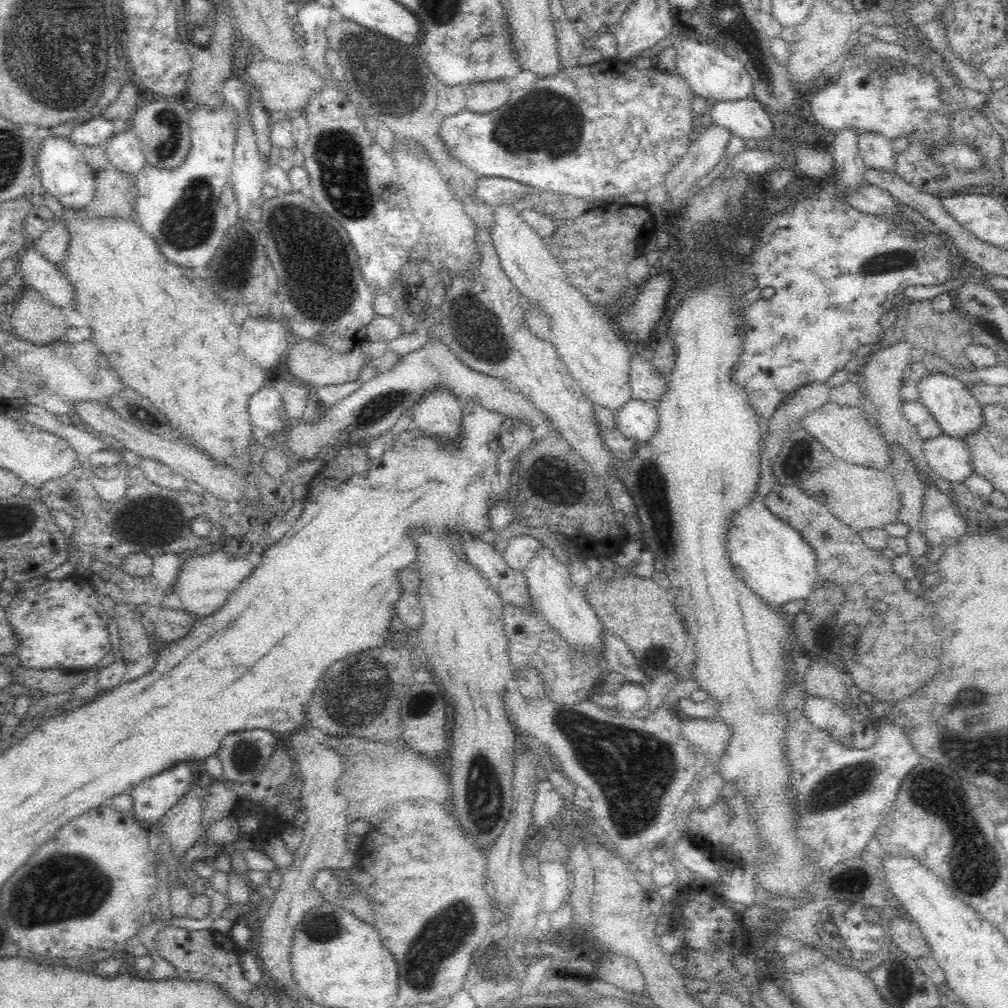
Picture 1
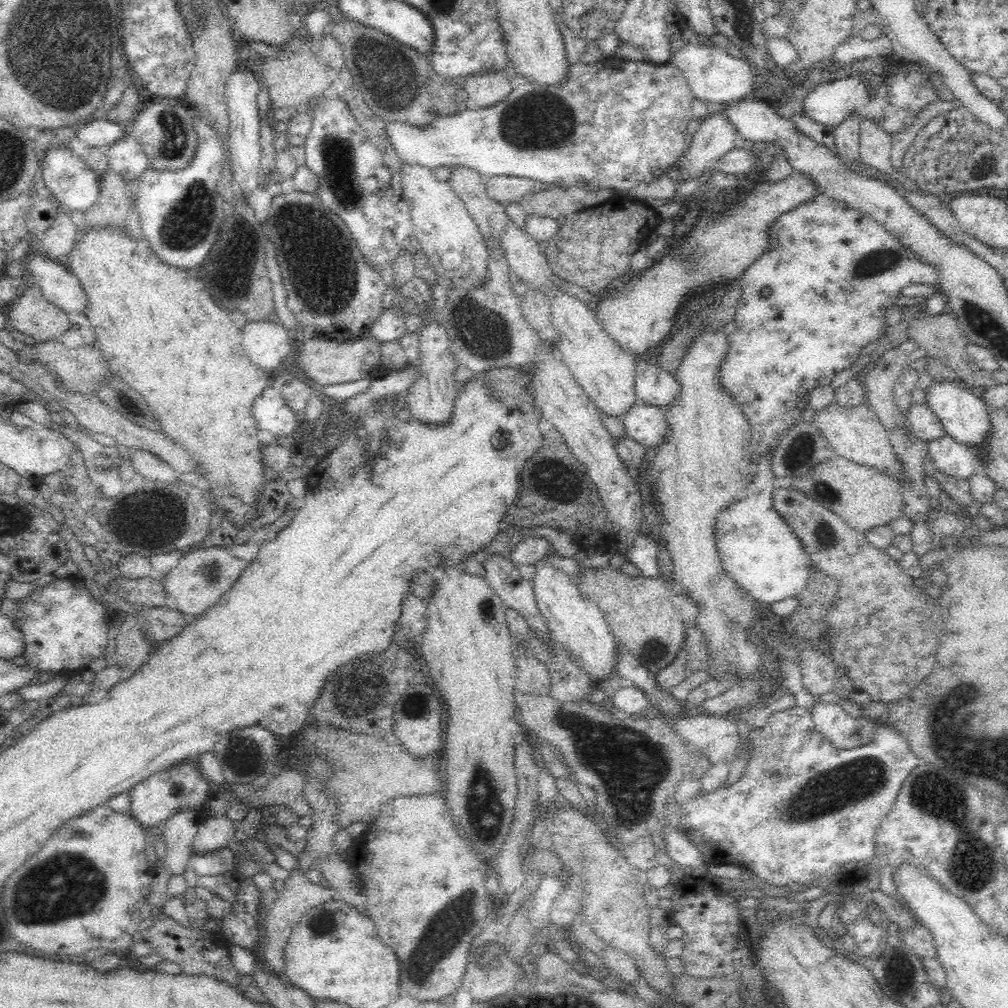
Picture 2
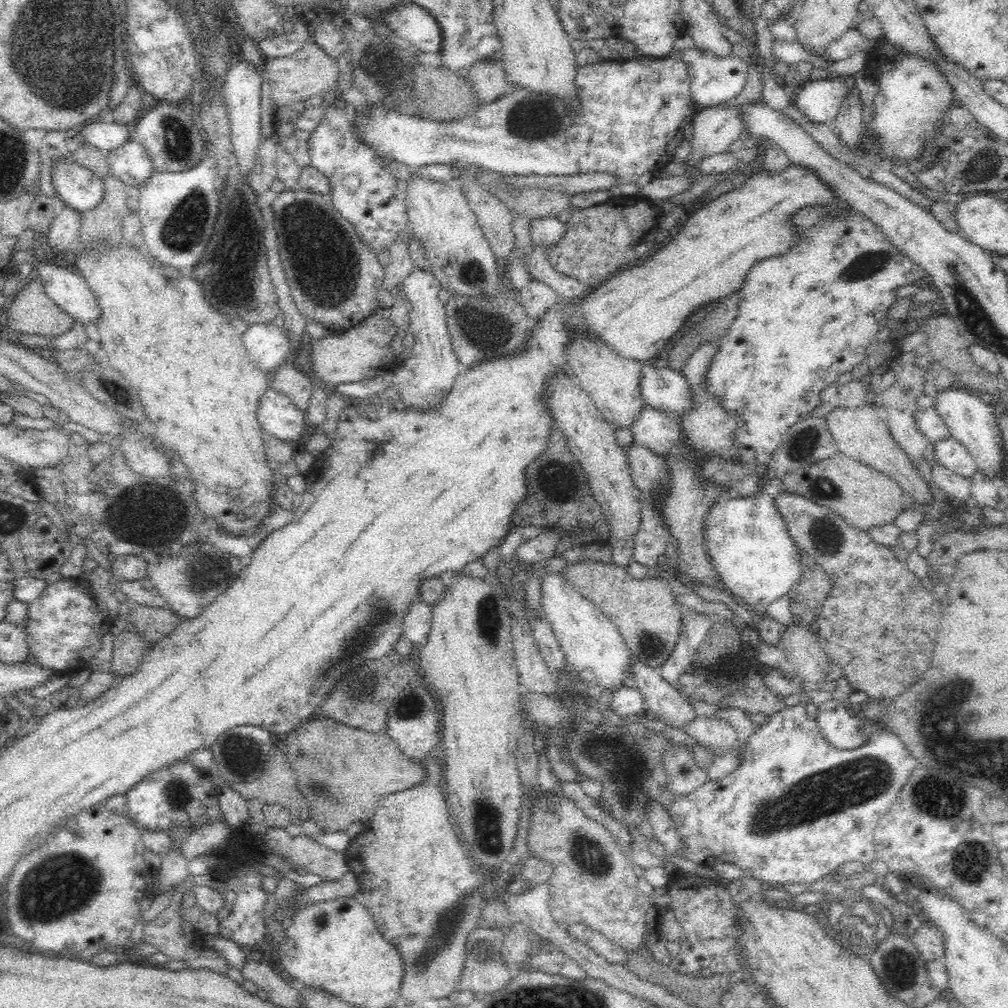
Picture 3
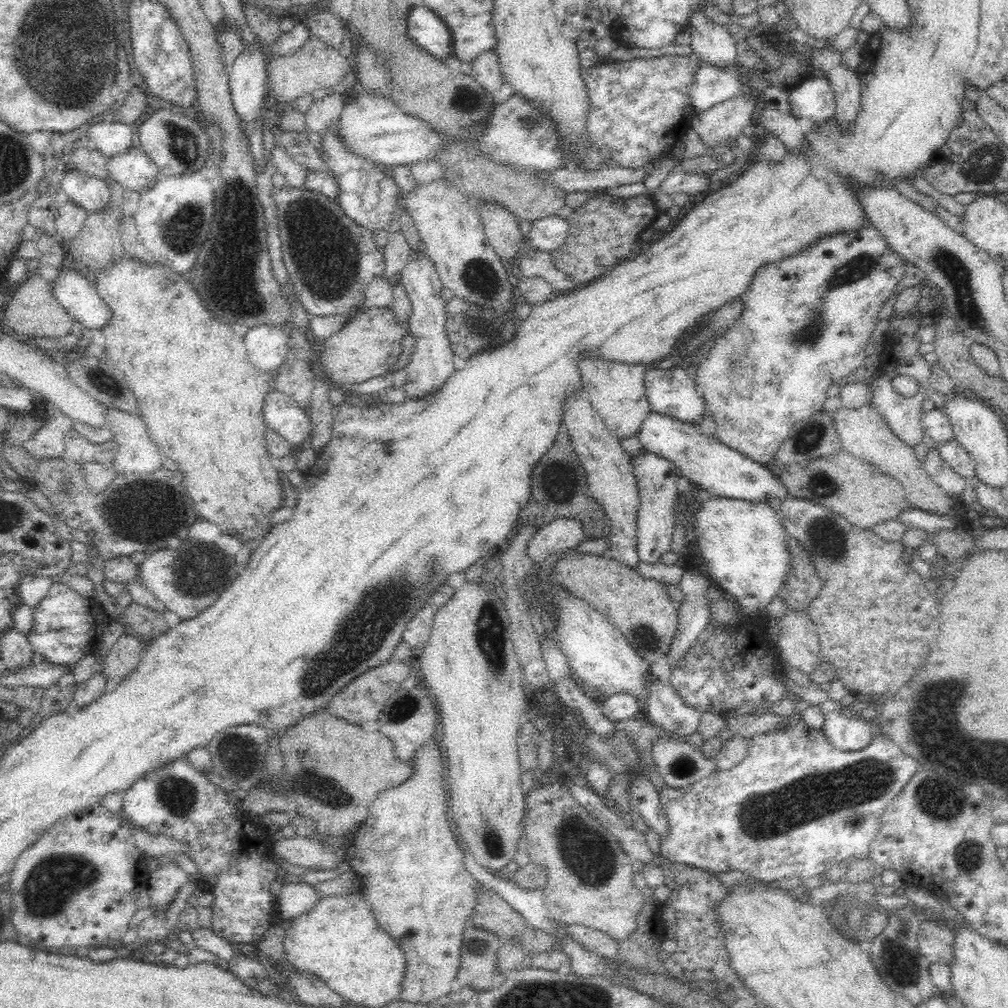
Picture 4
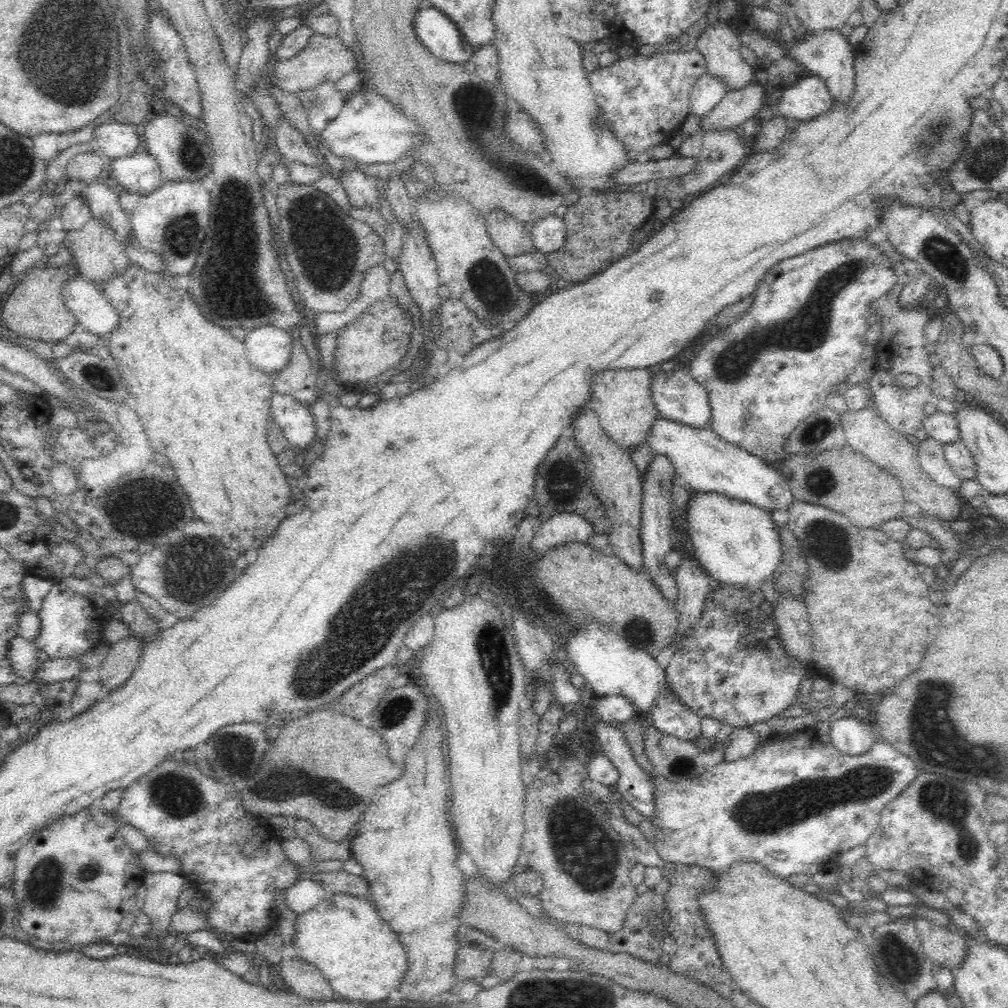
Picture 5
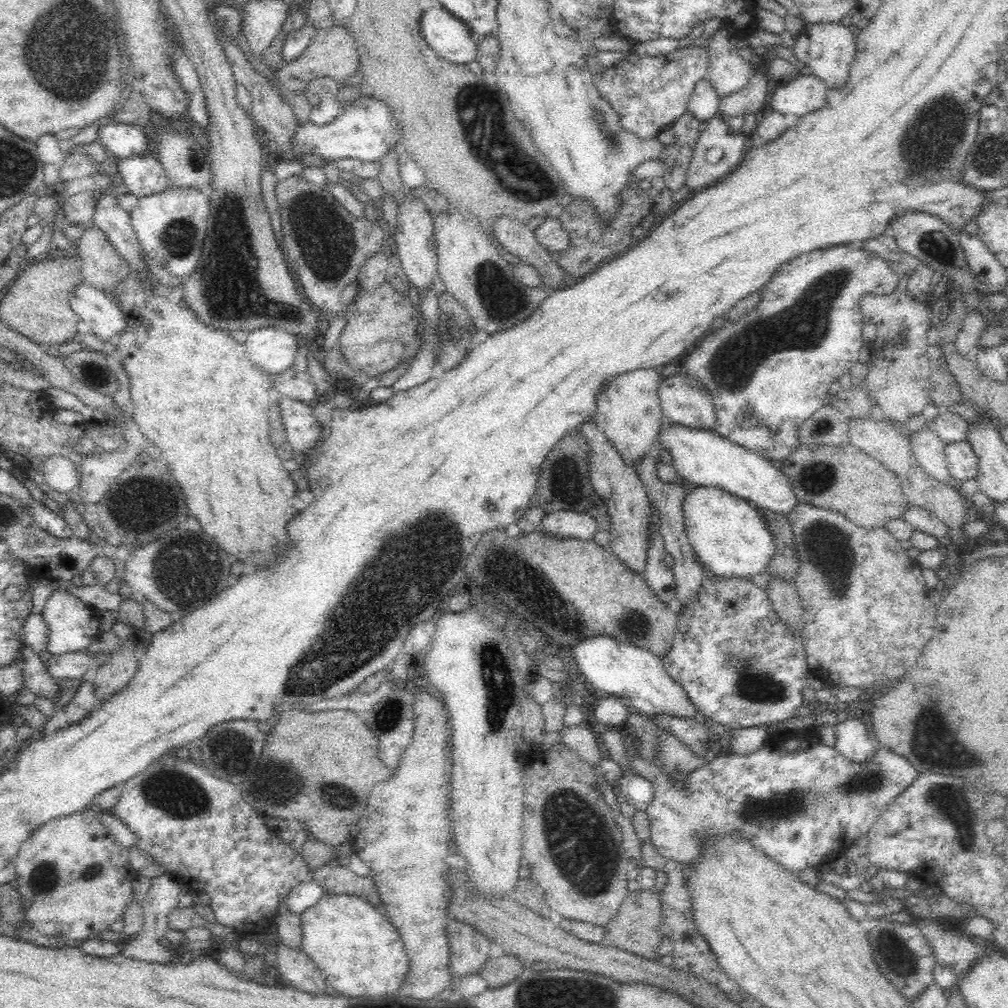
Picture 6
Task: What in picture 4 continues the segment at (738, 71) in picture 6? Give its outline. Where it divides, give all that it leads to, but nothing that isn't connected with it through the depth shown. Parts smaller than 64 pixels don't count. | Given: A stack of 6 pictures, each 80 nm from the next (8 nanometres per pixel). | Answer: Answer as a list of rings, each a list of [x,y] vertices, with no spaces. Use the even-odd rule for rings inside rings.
[[[703,8],[690,14],[689,31],[692,34],[690,47],[701,60],[716,66],[732,66],[736,61],[736,43],[728,30],[713,22]]]

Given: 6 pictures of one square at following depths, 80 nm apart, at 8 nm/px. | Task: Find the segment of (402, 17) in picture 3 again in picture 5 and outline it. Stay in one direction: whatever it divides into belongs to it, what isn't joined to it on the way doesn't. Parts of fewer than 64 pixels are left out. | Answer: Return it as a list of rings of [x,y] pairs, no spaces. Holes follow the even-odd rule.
[[[434,7],[417,10],[412,24],[417,40],[428,52],[449,63],[464,63],[473,56],[472,47],[464,45],[462,34],[442,11]]]

